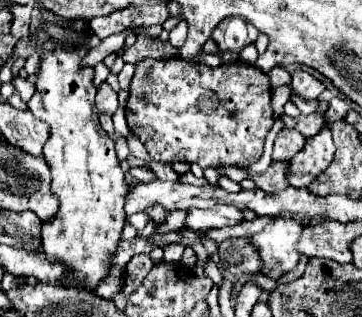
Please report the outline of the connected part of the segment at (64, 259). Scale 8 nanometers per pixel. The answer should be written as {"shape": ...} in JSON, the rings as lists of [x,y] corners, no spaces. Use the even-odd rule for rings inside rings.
{"shape":[[[35,17],[31,39],[37,43],[43,61],[35,83],[37,91],[27,105],[37,119],[49,123],[51,127],[51,137],[43,147],[43,155],[53,175],[51,191],[59,199],[57,217],[43,225],[43,249],[47,251],[45,255],[49,263],[59,263],[69,271],[71,281],[61,279],[63,287],[95,291],[97,285],[109,275],[117,245],[121,241],[121,231],[127,217],[123,209],[127,183],[119,167],[115,143],[99,125],[99,115],[95,111],[97,89],[93,87],[93,69],[79,67],[83,53],[87,53],[79,45],[87,41],[89,35],[61,29],[57,25],[39,25],[39,17]],[[47,39],[69,39],[77,45],[77,49],[65,51],[57,47],[55,51],[45,51],[41,45]]]}

